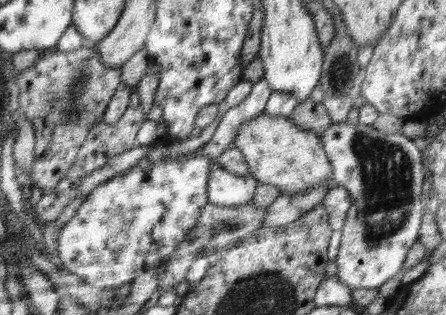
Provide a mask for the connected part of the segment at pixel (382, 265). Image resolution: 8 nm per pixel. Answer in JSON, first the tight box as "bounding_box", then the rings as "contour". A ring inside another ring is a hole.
{"bounding_box":[318,123,424,290],"contour":[[[332,123],[318,134],[320,142],[332,165],[332,185],[340,185],[350,193],[352,207],[341,228],[339,252],[333,260],[338,270],[336,277],[351,290],[376,290],[402,269],[410,248],[417,244],[422,217],[421,191],[424,175],[421,148],[401,132],[384,134],[372,125]]]}

